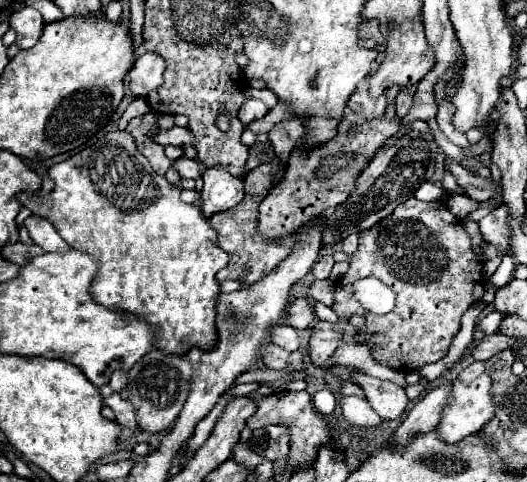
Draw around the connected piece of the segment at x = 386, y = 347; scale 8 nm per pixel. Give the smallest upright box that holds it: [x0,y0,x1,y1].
[309,197,487,371]

